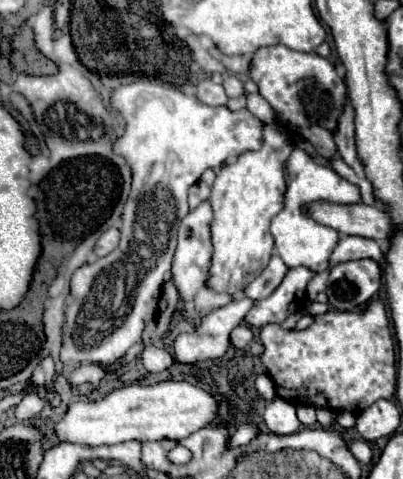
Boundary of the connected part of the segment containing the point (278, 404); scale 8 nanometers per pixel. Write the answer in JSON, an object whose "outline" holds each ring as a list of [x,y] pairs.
{"outline":[[[274,399],[264,407],[262,419],[268,429],[276,435],[290,435],[300,429],[300,421],[296,417],[296,407],[284,399]]]}

